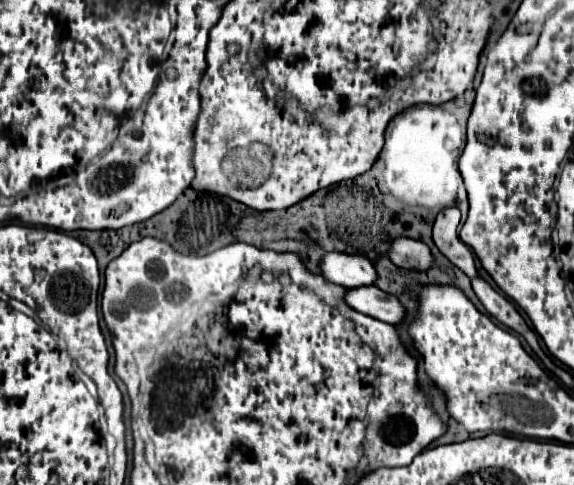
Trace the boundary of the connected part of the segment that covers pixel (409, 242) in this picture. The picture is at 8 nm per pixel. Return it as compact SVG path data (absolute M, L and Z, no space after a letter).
M396 239L390 247L390 261L404 269L416 269L416 271L428 271L434 263L434 257L430 249L422 241L414 239Z

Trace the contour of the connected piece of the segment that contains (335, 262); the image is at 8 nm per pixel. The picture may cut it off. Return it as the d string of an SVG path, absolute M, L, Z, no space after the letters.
M326 253L320 267L322 275L336 285L362 287L362 285L374 285L376 281L376 269L364 255Z

